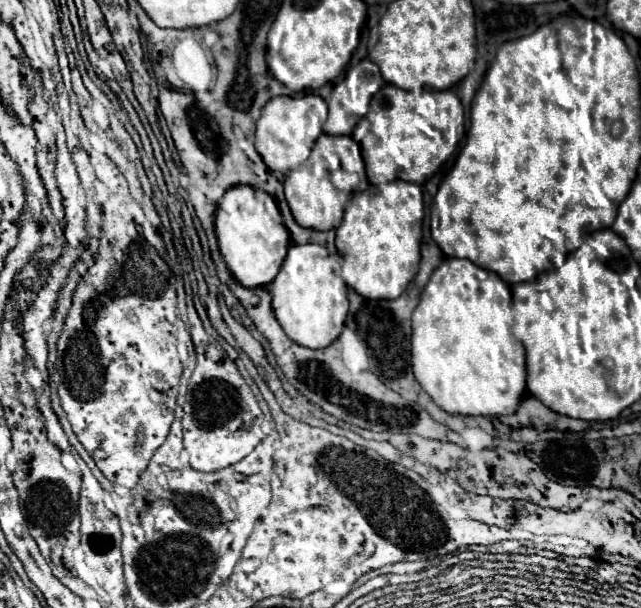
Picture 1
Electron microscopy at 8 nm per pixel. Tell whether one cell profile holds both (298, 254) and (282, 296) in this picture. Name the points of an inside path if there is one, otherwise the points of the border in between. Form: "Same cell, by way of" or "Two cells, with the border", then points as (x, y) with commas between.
Same cell, by way of (292, 275)

